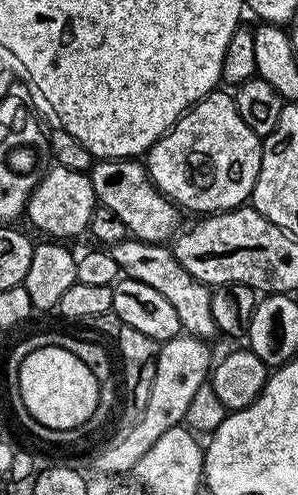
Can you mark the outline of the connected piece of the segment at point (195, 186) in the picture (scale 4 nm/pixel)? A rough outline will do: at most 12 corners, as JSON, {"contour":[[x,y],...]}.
{"contour":[[209,93],[143,157],[182,210],[253,196],[262,138]]}

